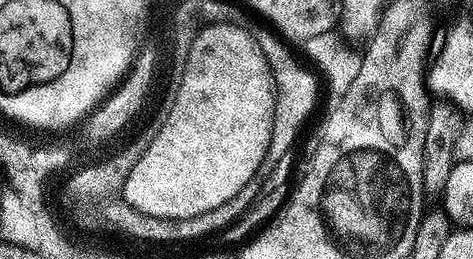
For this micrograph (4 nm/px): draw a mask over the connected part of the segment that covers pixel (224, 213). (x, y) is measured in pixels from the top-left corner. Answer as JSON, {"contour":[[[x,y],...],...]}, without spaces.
{"contour":[[[286,47],[280,53],[282,58],[282,65],[278,62],[271,62],[271,73],[273,83],[276,86],[275,95],[275,109],[274,121],[271,122],[271,137],[270,145],[267,146],[266,157],[263,158],[262,164],[259,165],[255,171],[254,177],[246,183],[229,201],[224,201],[215,209],[208,209],[203,213],[204,217],[213,219],[211,225],[208,226],[209,234],[214,235],[216,231],[228,226],[234,219],[238,218],[250,205],[250,203],[257,197],[261,191],[266,179],[275,171],[276,167],[281,163],[282,159],[287,155],[292,145],[295,143],[304,123],[309,119],[318,103],[318,81],[320,85],[319,76],[309,67],[304,67],[293,55],[291,48]]]}

